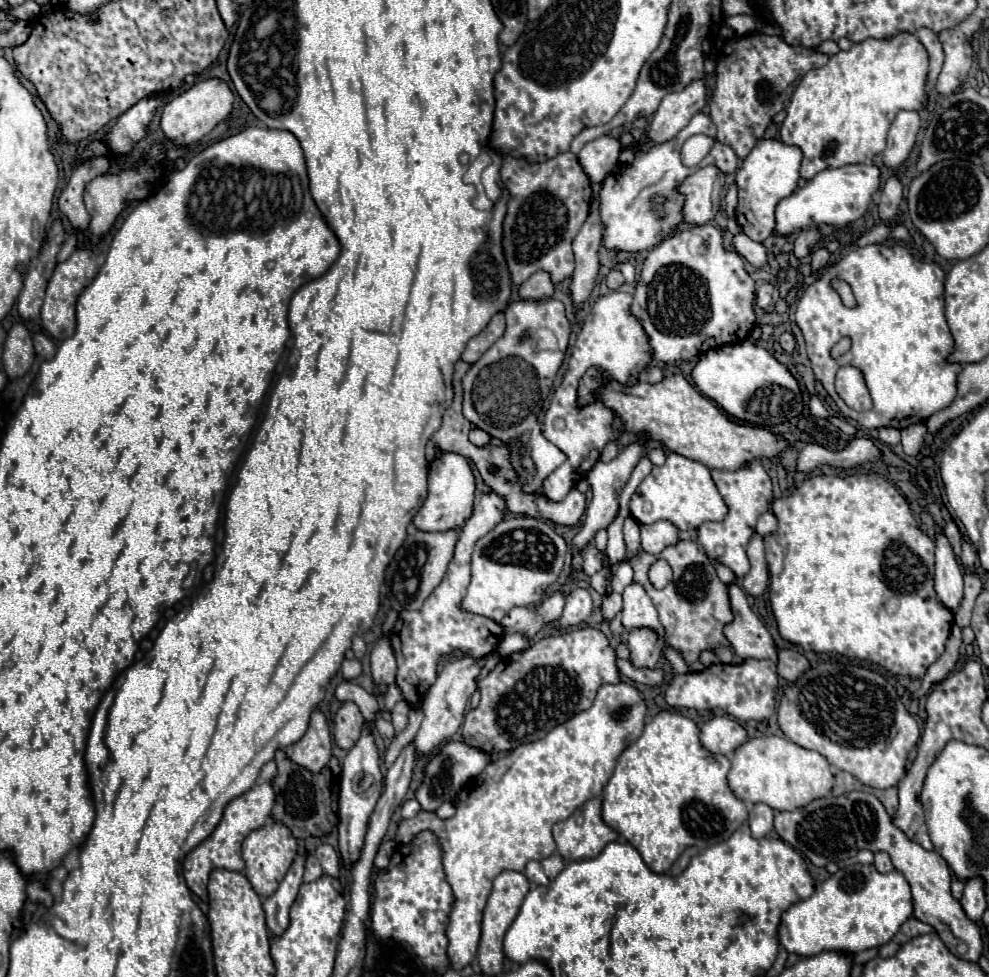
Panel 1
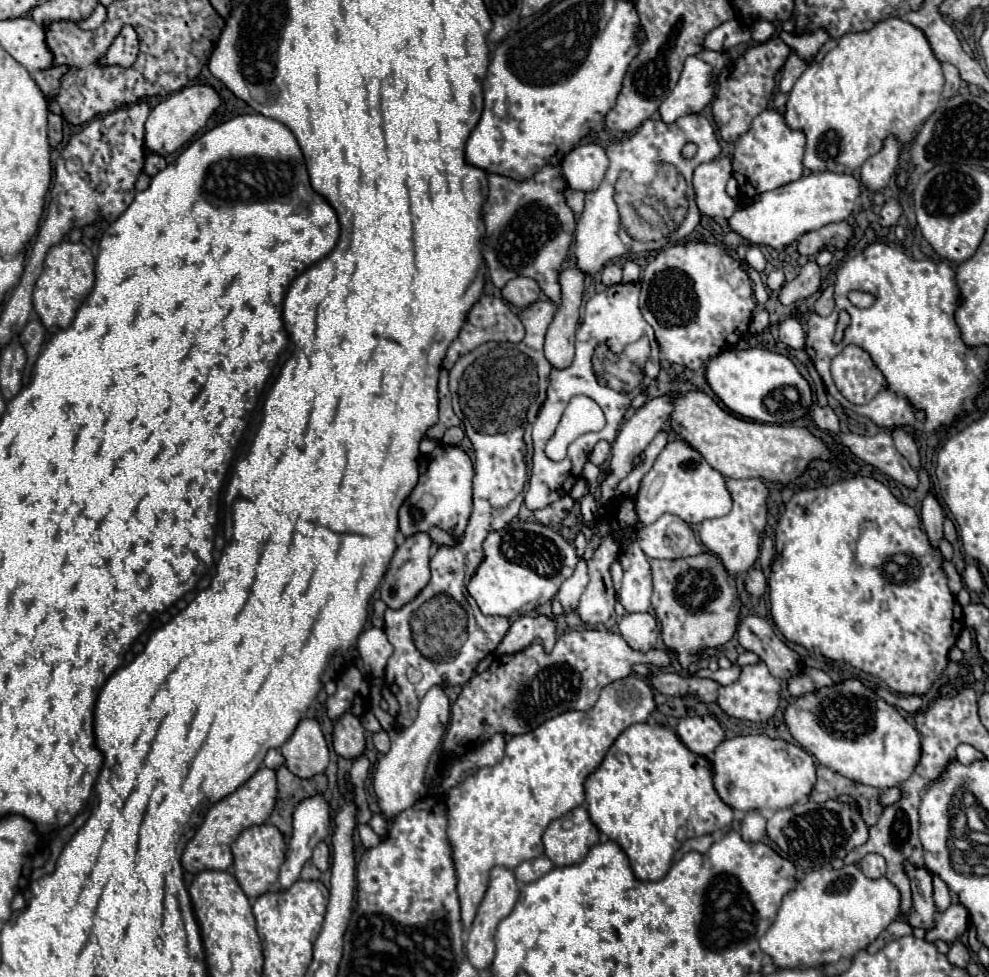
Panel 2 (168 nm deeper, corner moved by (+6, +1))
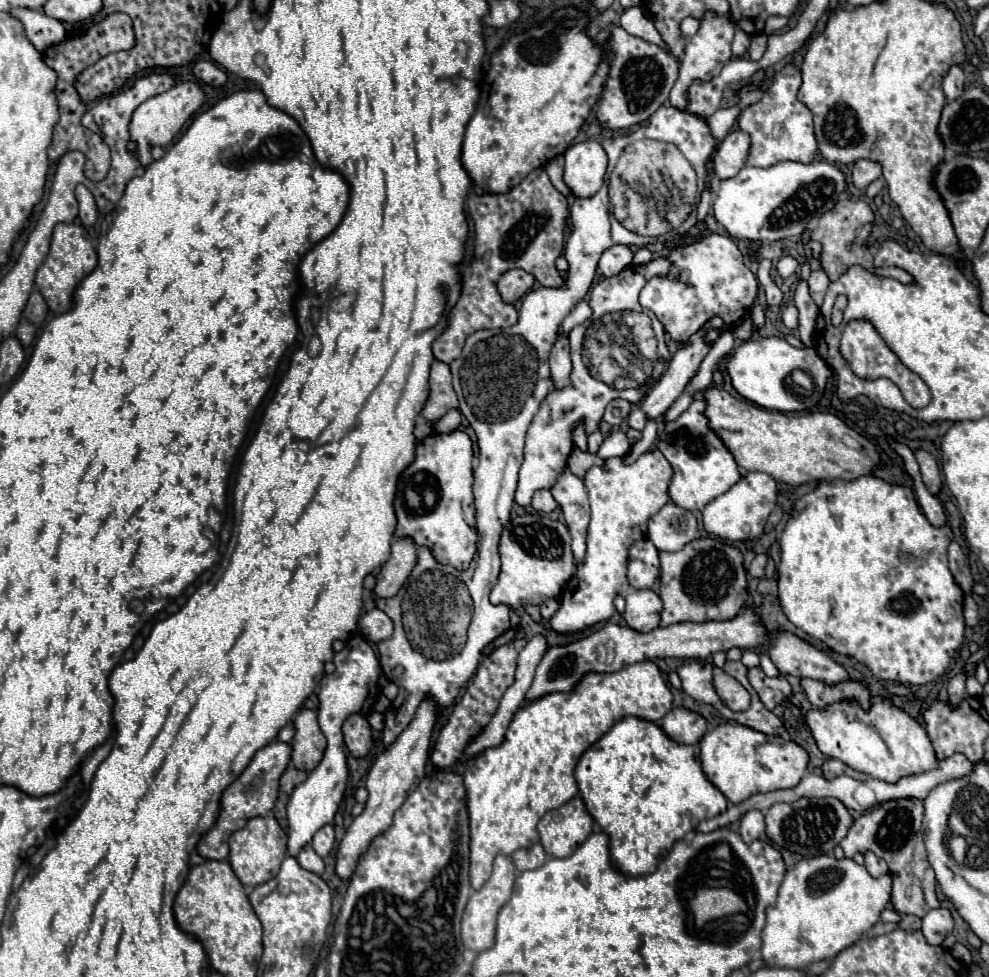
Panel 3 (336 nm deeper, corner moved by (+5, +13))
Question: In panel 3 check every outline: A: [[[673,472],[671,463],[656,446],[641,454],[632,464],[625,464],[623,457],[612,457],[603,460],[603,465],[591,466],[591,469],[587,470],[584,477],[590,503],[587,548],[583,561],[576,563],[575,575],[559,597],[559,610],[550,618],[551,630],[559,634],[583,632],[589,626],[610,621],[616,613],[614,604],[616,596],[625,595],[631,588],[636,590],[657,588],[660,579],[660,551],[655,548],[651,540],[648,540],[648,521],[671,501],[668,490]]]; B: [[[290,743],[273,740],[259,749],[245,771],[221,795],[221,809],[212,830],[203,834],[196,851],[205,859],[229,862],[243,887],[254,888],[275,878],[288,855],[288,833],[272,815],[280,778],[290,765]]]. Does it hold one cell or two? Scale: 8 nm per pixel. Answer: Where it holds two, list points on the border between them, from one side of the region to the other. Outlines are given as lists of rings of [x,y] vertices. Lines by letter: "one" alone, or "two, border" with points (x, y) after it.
A: two, border (647, 539), (639, 538), (628, 549), (626, 575), (628, 584), (631, 587)
B: two, border (271, 815), (256, 815), (252, 817), (228, 838), (228, 860)

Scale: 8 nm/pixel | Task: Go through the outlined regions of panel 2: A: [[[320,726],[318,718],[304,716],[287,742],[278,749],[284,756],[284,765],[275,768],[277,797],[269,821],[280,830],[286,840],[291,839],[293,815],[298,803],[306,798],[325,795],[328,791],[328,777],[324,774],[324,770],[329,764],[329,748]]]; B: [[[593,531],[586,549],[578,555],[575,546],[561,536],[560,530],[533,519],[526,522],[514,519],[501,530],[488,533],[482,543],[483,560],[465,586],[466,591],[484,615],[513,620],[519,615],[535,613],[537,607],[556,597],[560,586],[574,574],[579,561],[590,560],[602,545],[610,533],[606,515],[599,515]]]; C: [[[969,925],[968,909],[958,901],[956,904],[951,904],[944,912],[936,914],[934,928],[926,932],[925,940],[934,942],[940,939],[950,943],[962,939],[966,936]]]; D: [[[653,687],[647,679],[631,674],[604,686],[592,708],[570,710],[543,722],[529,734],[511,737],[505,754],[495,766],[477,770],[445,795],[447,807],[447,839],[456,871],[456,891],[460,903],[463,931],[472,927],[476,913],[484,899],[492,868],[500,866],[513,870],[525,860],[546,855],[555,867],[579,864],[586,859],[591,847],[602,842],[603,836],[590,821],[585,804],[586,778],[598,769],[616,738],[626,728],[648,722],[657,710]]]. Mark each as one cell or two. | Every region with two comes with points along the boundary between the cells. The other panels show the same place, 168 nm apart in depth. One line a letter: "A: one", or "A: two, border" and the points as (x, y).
A: two, border (284, 765), (299, 777), (309, 778), (317, 773), (323, 773)
B: one
C: one
D: two, border (584, 804), (577, 805), (561, 815), (543, 831), (541, 842), (545, 854)

